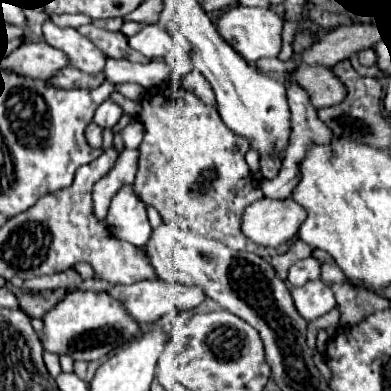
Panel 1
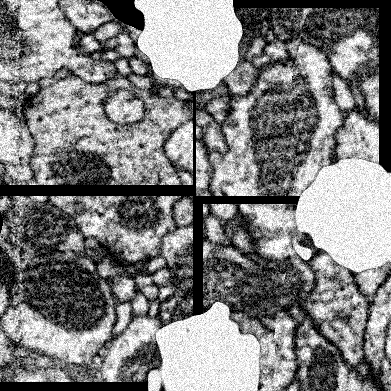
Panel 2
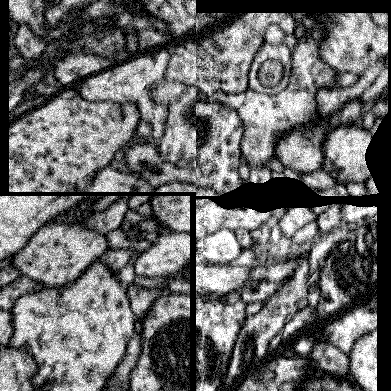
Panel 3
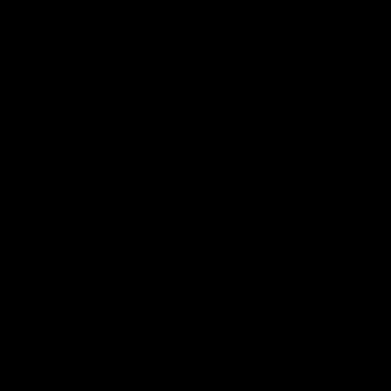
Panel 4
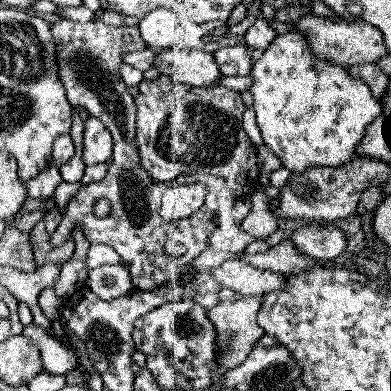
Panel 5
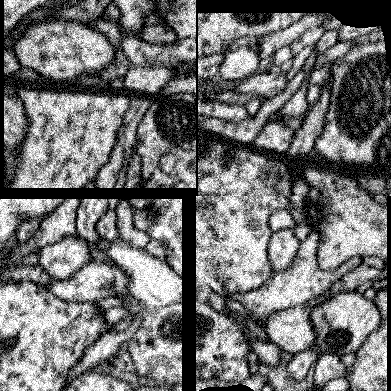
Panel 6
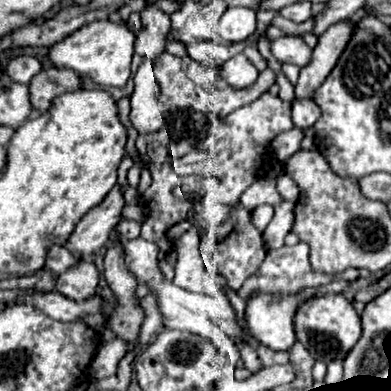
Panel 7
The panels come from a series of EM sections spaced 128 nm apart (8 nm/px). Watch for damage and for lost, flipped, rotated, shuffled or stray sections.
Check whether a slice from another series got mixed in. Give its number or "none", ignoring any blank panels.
2

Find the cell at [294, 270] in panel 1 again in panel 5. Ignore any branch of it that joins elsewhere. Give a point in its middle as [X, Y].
[370, 197]

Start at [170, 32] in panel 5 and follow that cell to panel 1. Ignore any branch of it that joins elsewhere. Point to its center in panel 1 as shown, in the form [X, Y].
[151, 41]

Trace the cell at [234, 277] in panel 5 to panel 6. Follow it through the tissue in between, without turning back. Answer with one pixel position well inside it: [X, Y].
[99, 281]

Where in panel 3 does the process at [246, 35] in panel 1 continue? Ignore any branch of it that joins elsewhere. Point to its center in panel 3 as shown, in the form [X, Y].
[59, 256]

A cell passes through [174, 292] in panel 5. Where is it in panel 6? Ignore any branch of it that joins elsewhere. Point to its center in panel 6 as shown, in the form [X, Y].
[301, 285]

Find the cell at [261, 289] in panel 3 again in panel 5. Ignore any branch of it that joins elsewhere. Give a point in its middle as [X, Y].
[131, 76]

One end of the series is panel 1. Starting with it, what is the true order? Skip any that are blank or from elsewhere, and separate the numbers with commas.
1, 7, 6, 3, 5

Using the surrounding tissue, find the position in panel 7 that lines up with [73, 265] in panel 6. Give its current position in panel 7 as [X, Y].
[83, 280]

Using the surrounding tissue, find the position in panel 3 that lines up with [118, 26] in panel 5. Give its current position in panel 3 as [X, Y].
[257, 243]

